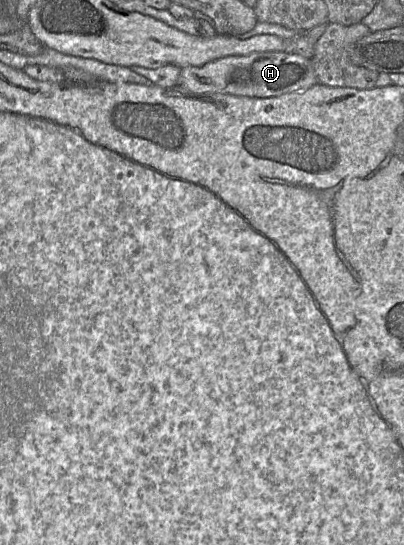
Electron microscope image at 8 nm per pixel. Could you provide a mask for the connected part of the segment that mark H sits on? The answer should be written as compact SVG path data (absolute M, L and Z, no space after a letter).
M254 52L244 56L226 56L199 67L182 68L178 86L195 94L267 98L304 91L315 84L317 78L310 58L286 52Z

